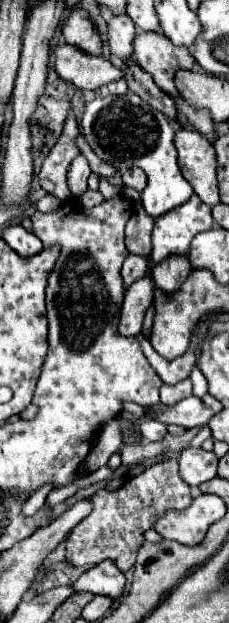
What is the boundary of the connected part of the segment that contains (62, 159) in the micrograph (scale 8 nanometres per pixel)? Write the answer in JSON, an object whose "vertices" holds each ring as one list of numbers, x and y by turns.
{"vertices":[[70,115,56,147,48,153,48,159,44,161,44,165,38,173,40,187,46,193,52,193,54,197,58,197,60,201,66,201,72,197,68,183,66,183,66,173,68,173,72,159,80,153,78,147,74,145,76,135,78,135,78,125,76,125,74,115]]}

